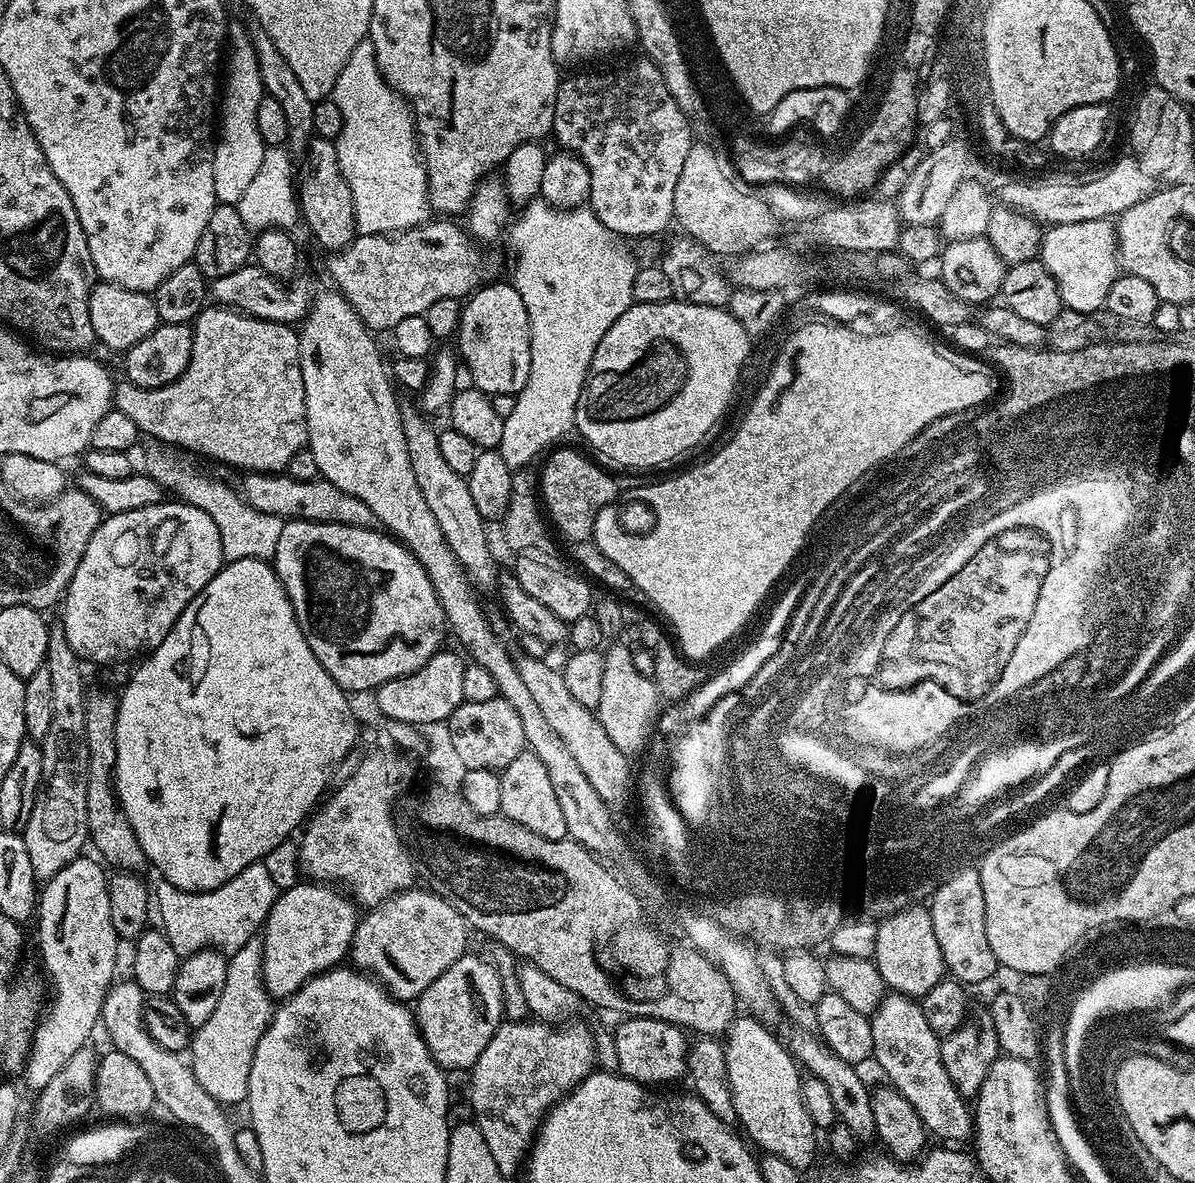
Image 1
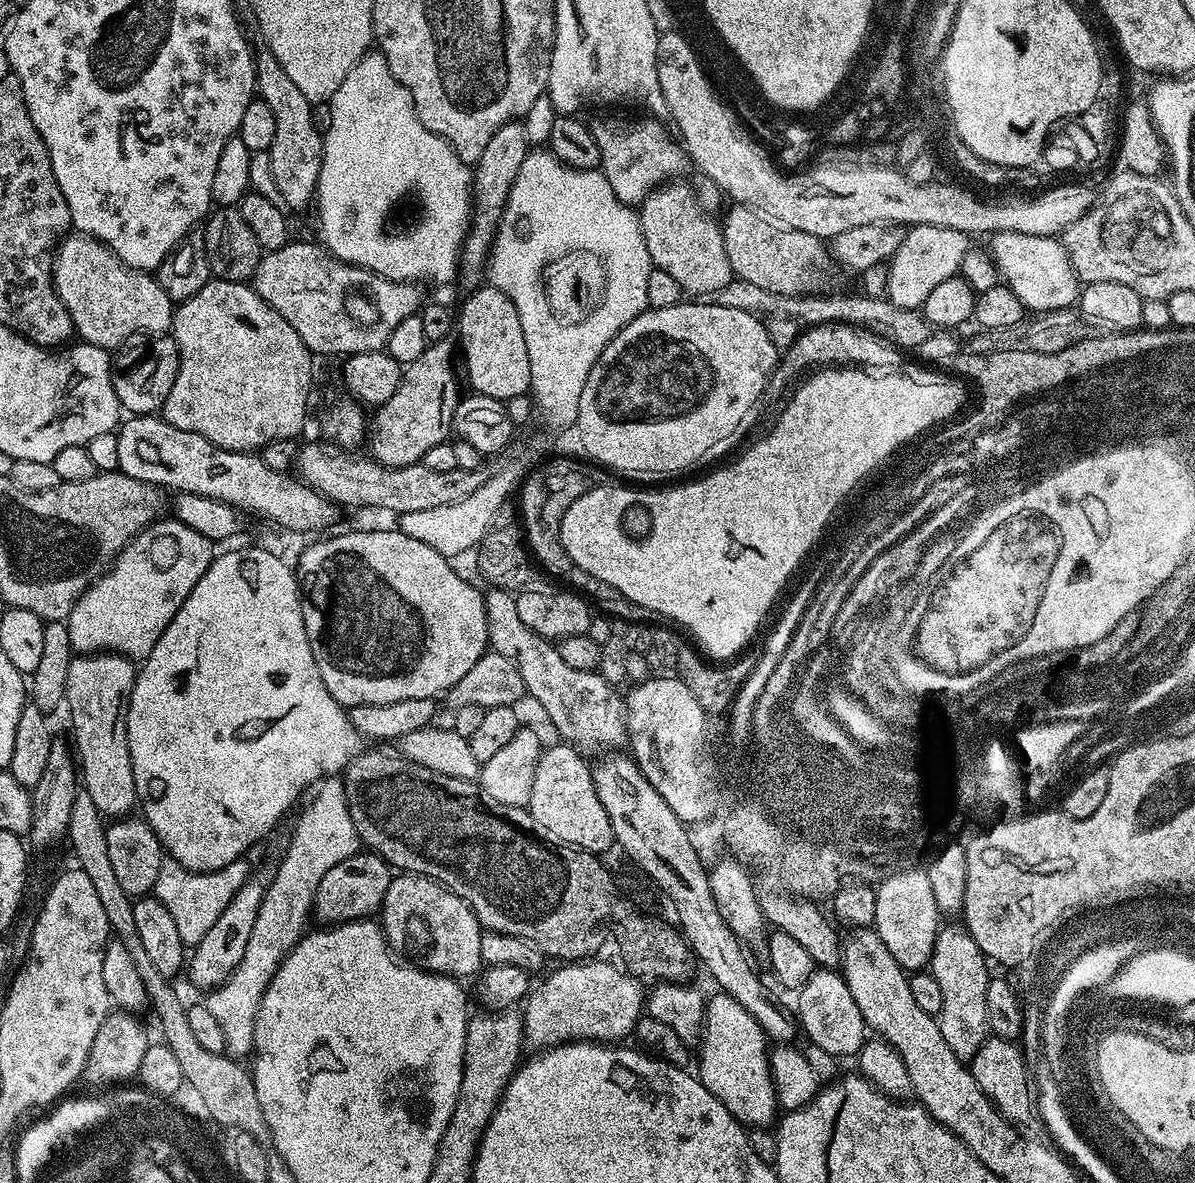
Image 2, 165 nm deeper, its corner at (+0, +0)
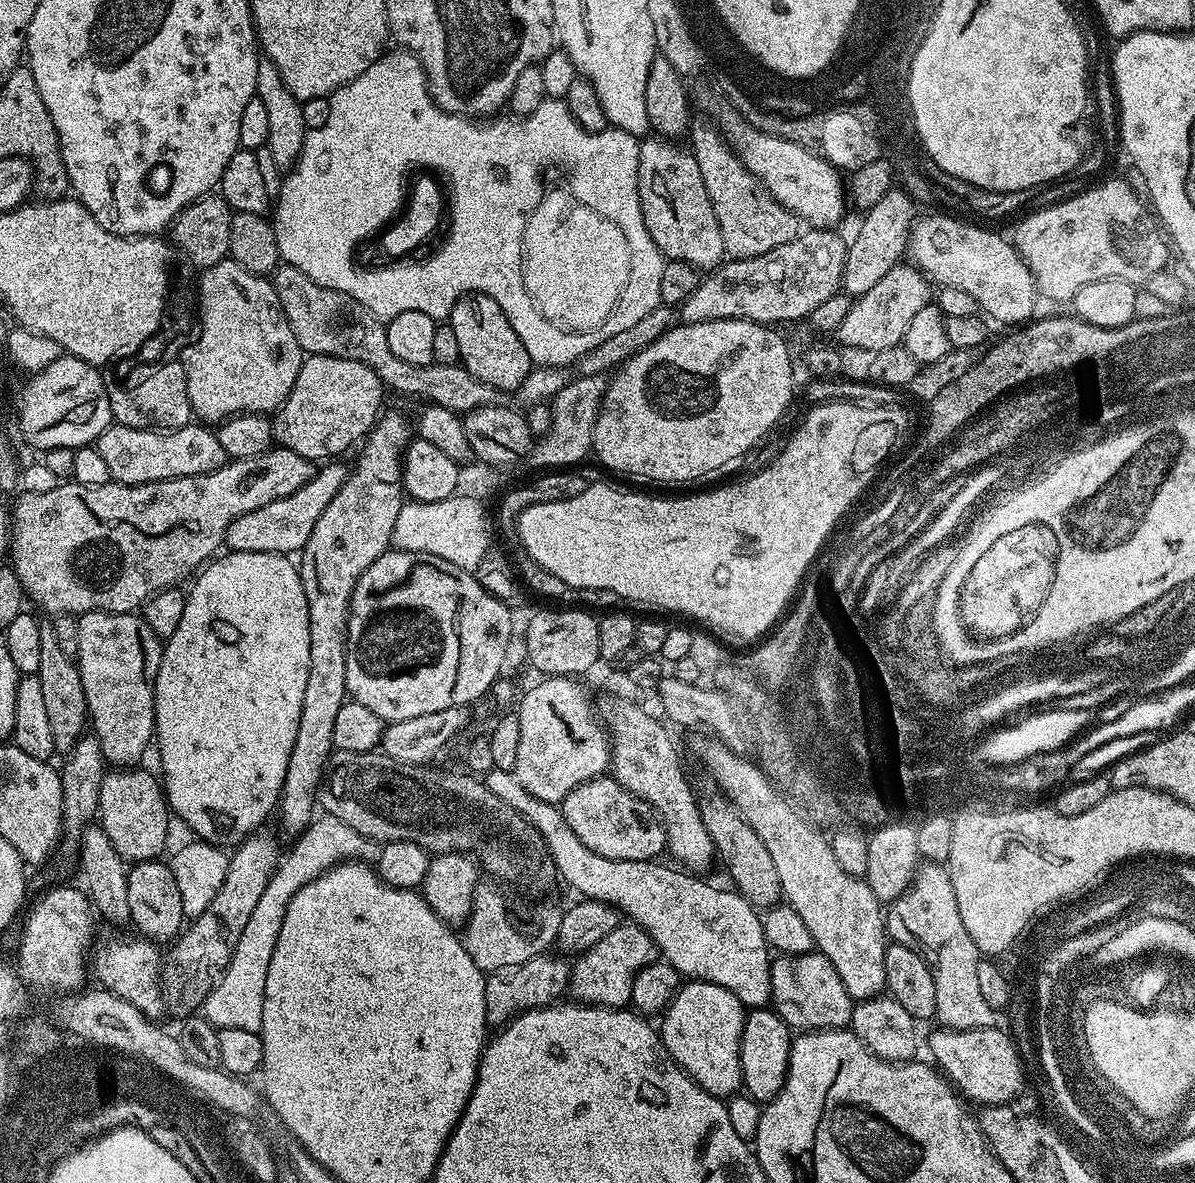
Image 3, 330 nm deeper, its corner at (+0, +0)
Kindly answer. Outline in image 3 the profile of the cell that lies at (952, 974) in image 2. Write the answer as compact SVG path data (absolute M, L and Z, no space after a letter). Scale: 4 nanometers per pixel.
M924 862L917 867L912 885L887 905L886 932L895 943L910 946L930 966L938 998L936 1020L941 1029L961 1032L990 1028L997 1023L997 1013L986 1006L986 998L982 998L978 987L982 953L974 938L970 938L962 914L958 914L958 898L954 898L954 886L943 863Z

